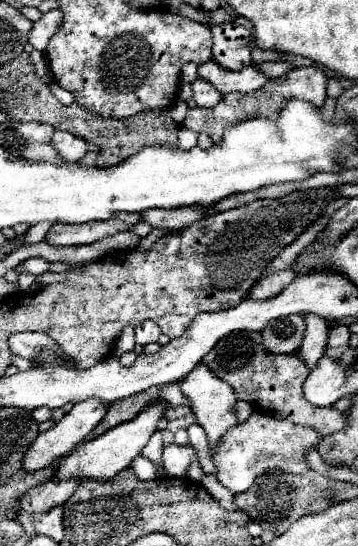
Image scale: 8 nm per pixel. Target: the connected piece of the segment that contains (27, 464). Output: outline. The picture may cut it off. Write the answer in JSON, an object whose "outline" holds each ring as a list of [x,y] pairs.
{"outline":[[[87,398],[85,402],[75,404],[75,406],[65,414],[63,420],[59,420],[51,430],[47,430],[47,432],[43,432],[43,434],[39,434],[39,436],[35,438],[35,442],[31,444],[29,452],[27,452],[25,458],[23,458],[23,468],[25,468],[25,470],[41,470],[41,468],[49,466],[51,462],[55,462],[57,458],[61,458],[61,456],[65,456],[67,452],[71,452],[71,450],[77,446],[77,442],[81,442],[81,440],[103,420],[103,416],[107,414],[107,410],[109,410],[109,406],[105,406],[99,398]]]}

